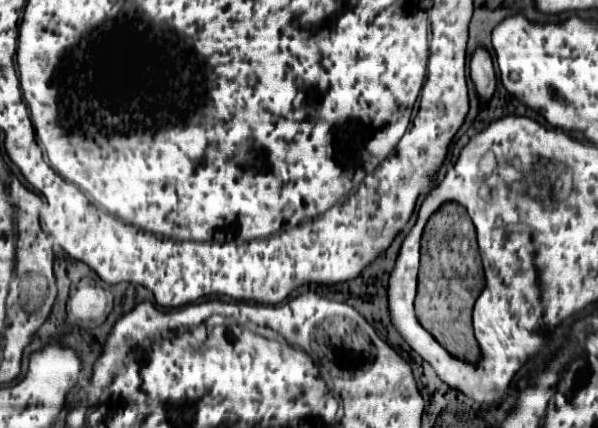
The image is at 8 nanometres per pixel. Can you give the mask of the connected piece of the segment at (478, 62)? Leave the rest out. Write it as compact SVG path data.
M478 45L472 53L470 77L476 85L480 101L488 101L496 89L496 75L494 75L494 67L492 67L492 57L482 45Z

